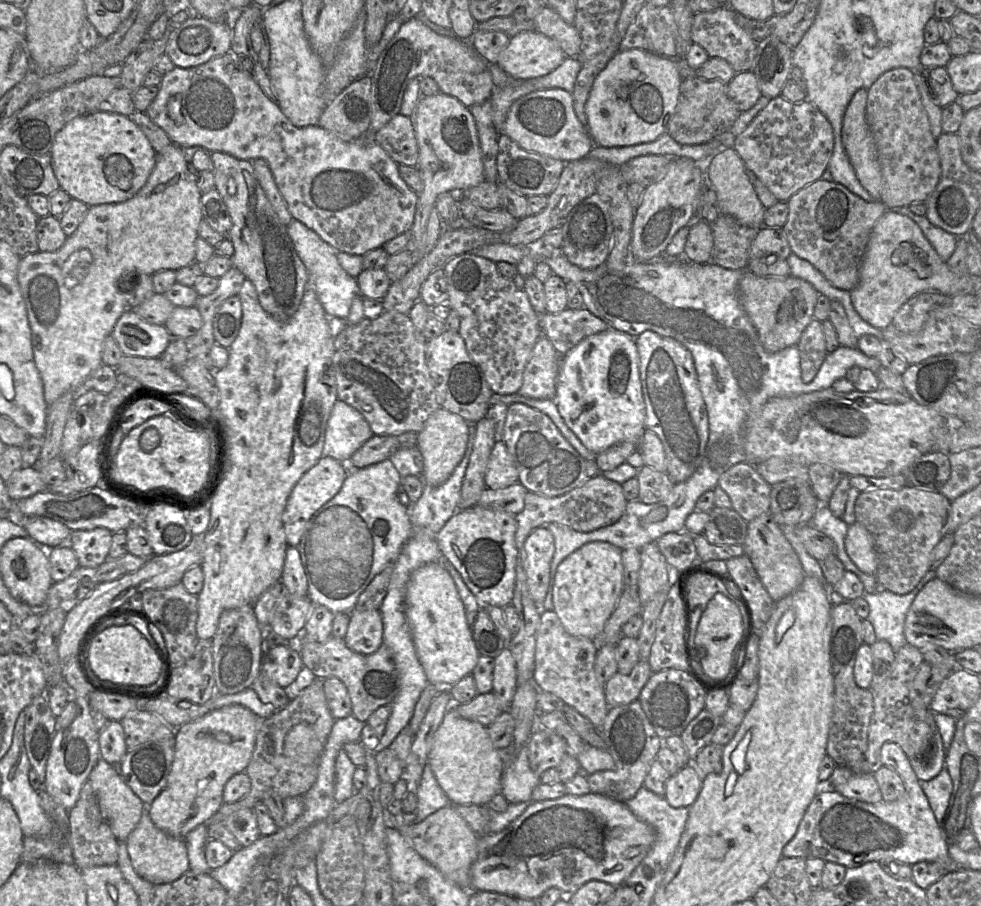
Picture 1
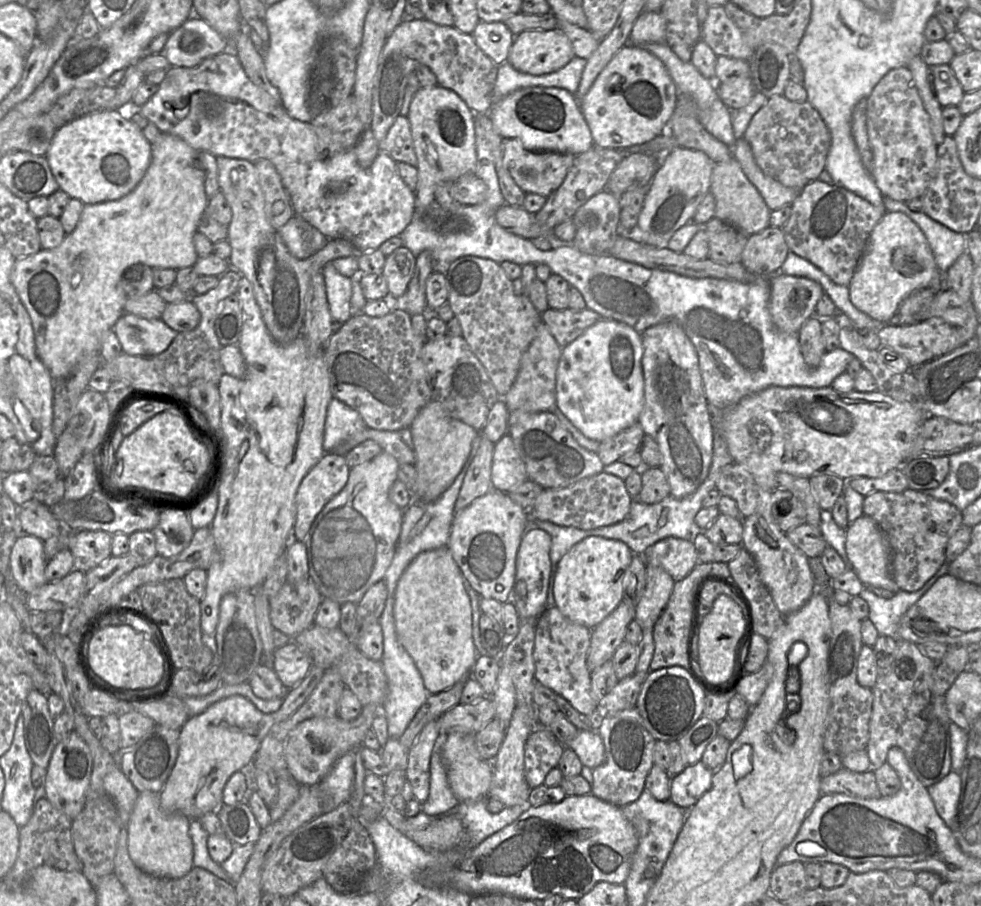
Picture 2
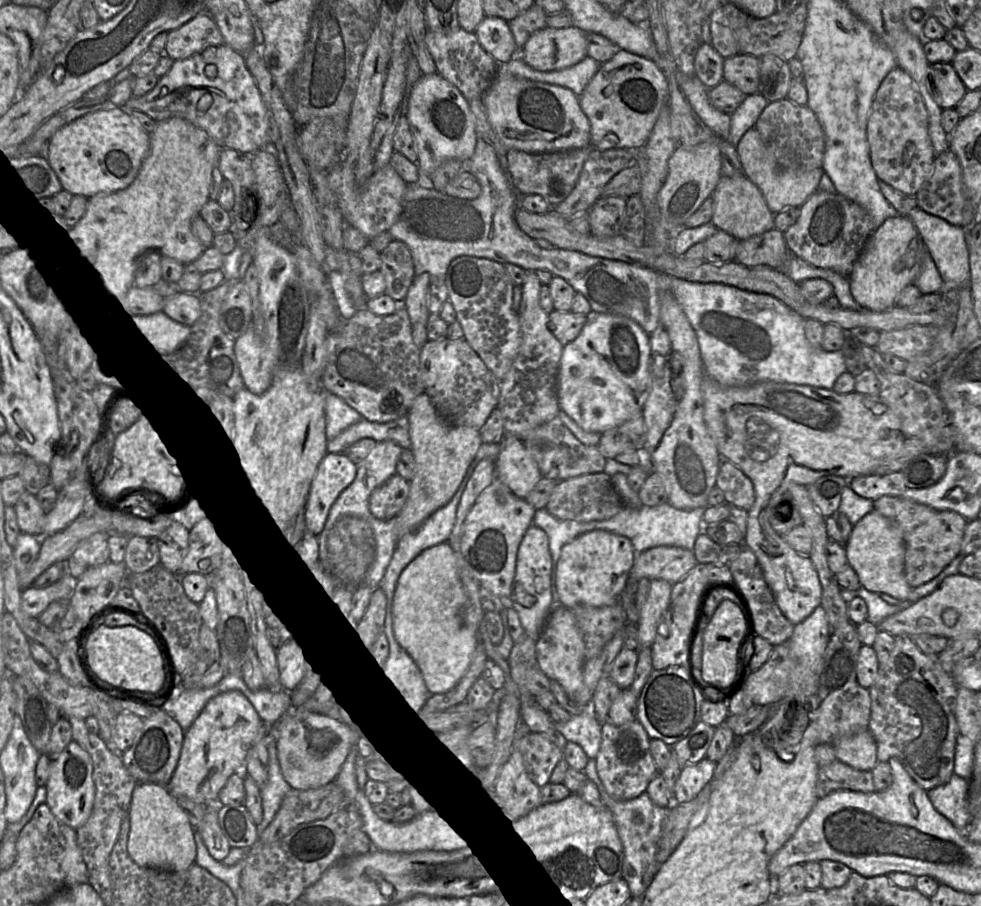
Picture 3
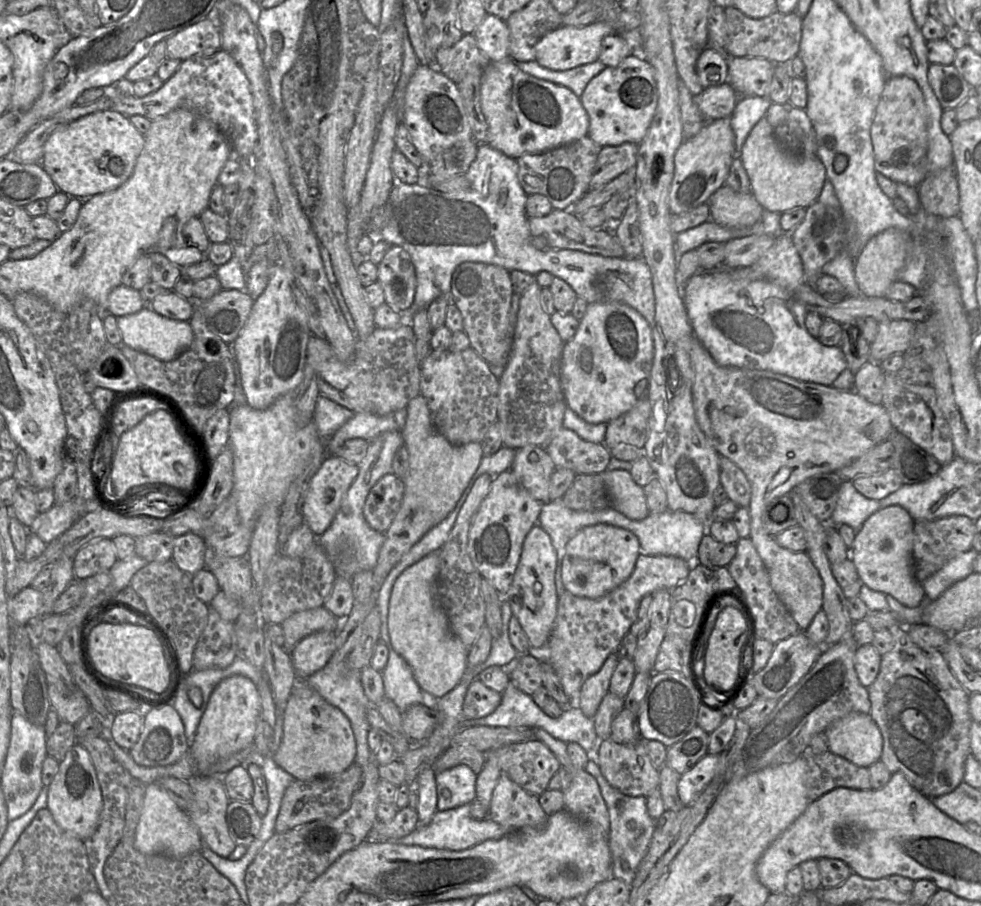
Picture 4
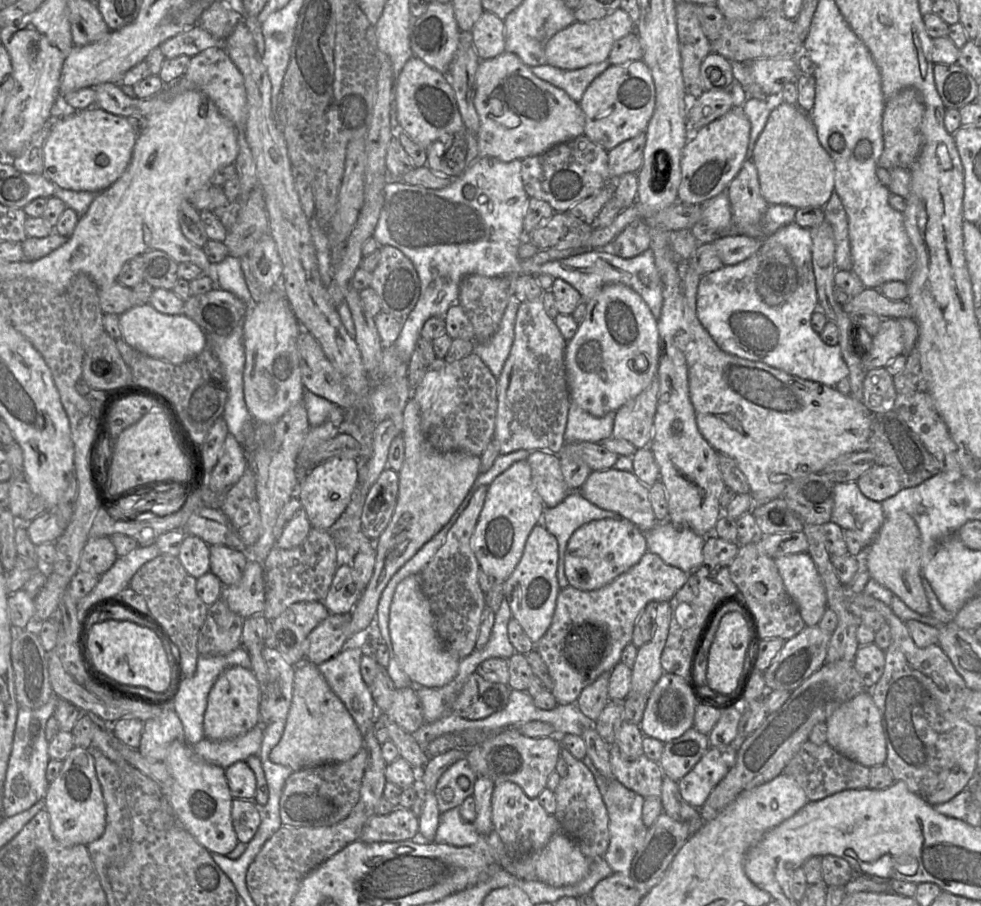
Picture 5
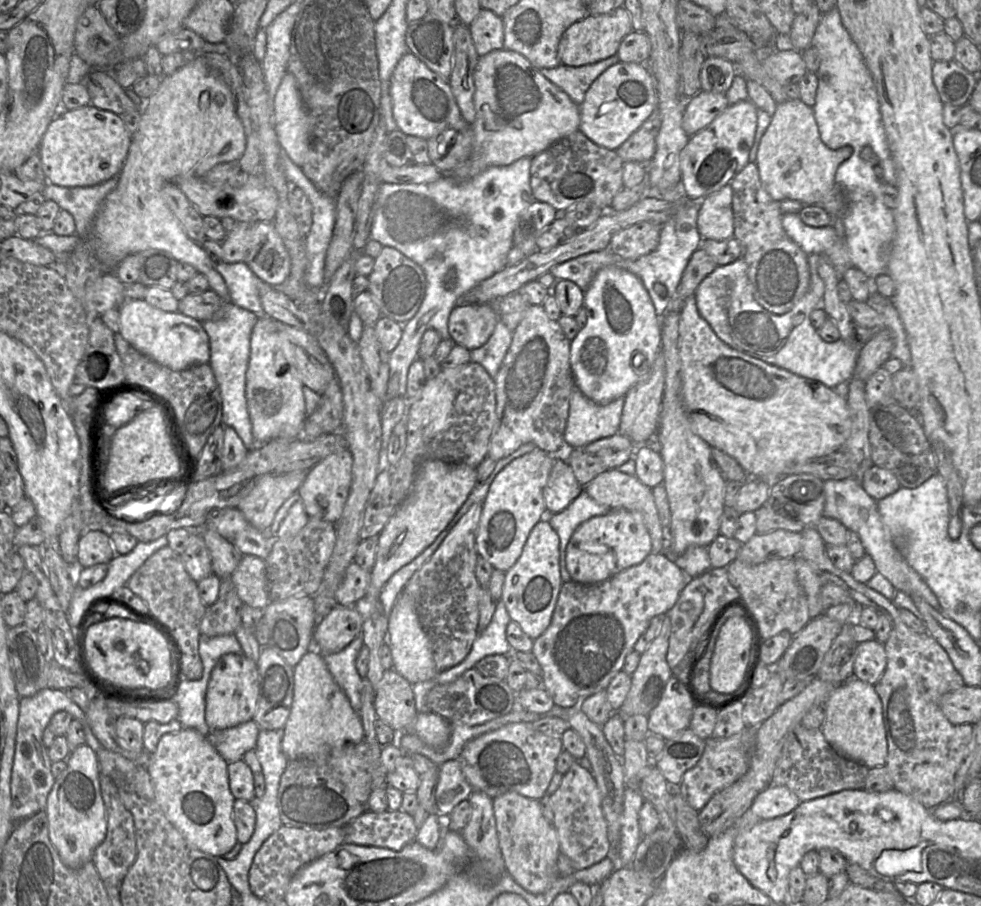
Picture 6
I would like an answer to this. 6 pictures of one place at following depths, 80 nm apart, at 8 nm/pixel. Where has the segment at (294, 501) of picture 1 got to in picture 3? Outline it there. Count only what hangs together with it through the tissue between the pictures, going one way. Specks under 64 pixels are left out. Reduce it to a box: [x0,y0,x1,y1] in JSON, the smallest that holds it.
[303,453,357,535]

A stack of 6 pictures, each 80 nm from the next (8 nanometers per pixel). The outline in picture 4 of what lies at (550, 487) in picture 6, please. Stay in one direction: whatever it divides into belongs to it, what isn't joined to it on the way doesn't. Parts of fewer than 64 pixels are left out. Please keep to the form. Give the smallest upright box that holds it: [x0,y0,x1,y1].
[510,445,555,503]

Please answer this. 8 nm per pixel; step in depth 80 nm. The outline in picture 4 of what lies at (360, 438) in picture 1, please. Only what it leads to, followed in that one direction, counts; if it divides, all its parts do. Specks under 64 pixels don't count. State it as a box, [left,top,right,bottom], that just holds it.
[314,396,354,438]

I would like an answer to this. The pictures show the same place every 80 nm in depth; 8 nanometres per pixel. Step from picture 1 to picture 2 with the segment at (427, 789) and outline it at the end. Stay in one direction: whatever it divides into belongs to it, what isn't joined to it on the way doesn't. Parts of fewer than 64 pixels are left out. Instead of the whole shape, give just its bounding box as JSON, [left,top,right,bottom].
[421,735,460,817]

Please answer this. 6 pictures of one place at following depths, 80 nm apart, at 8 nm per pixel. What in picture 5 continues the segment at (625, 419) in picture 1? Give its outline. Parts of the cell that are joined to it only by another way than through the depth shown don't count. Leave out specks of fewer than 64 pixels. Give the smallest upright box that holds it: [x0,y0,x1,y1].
[565,283,658,417]

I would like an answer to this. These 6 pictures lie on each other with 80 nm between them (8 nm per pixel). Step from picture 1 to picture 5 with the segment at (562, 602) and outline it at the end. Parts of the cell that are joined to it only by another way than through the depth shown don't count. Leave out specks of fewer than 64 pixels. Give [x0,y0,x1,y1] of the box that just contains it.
[565,519,647,590]

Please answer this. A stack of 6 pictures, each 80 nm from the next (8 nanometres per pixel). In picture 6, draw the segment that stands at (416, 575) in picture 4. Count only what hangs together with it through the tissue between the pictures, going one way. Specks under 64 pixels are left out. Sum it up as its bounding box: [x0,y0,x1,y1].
[388,591,439,685]

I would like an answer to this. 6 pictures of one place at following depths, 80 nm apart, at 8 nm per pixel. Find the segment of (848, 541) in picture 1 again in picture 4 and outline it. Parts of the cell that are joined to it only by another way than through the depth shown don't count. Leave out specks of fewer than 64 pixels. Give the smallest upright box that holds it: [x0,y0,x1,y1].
[850,505,926,607]

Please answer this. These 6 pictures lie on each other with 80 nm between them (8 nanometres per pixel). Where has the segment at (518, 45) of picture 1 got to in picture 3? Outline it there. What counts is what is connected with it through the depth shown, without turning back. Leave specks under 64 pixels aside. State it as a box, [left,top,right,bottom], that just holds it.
[518,26,587,71]

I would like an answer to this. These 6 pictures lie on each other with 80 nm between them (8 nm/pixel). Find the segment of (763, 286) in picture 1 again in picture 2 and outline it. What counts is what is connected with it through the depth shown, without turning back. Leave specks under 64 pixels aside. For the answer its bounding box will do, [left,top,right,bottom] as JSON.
[765,272,825,334]

